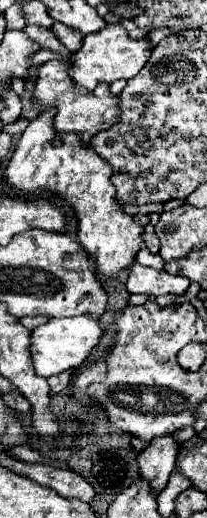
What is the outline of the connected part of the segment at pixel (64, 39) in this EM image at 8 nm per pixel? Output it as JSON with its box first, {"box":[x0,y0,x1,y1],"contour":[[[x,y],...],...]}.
{"box":[51,23,83,53],"contour":[[[55,23],[51,29],[53,29],[53,33],[61,39],[61,43],[63,43],[71,53],[75,53],[75,51],[81,49],[81,45],[83,45],[83,35],[81,35],[79,31],[71,31],[69,27],[65,27],[65,25],[61,25],[61,23]]]}

